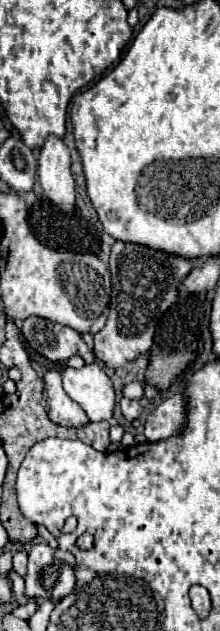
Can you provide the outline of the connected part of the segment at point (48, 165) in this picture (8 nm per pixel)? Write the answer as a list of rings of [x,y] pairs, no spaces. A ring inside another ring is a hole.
[[[49,135],[39,153],[39,183],[45,197],[67,213],[75,207],[75,181],[69,165],[69,149],[63,139]]]

